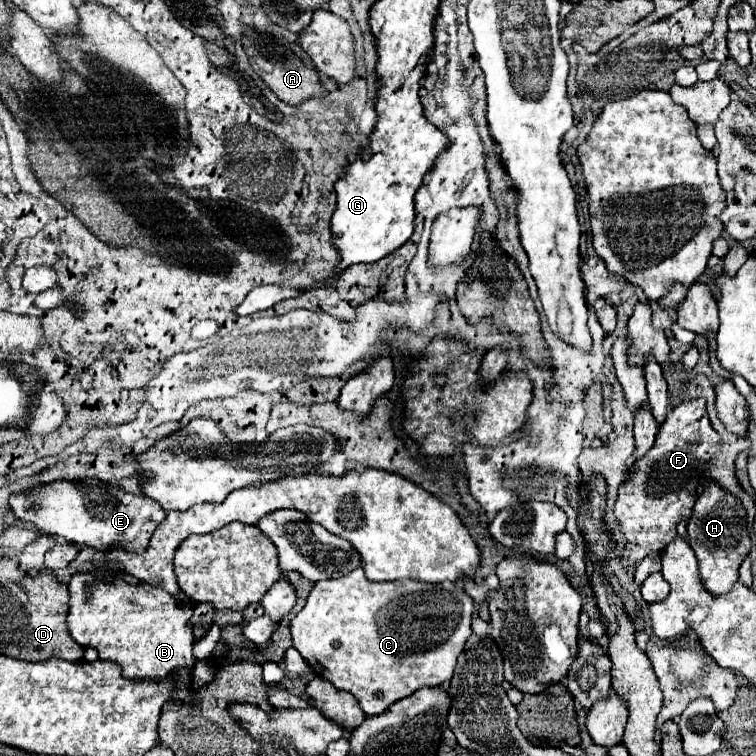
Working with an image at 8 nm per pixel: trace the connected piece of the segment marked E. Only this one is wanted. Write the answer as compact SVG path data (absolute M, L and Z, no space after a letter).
M60 479L52 483L42 483L22 493L10 495L10 509L20 521L34 525L38 531L56 537L58 541L74 543L80 549L90 547L100 551L112 547L132 553L144 551L148 547L152 531L166 517L164 509L154 499L146 495L128 493L122 487L104 483L100 479L82 479L82 481Z

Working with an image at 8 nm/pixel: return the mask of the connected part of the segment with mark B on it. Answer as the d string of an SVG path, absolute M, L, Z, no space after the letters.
M74 573L68 581L68 633L82 647L98 651L100 659L114 661L122 667L126 679L166 679L176 671L182 671L178 689L172 699L190 699L192 687L184 673L192 663L194 635L192 635L192 611L194 605L188 597L172 595L160 585L136 583L116 575L112 581L100 579L92 573Z

